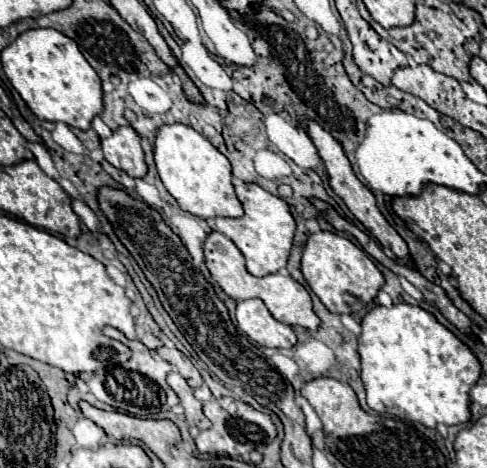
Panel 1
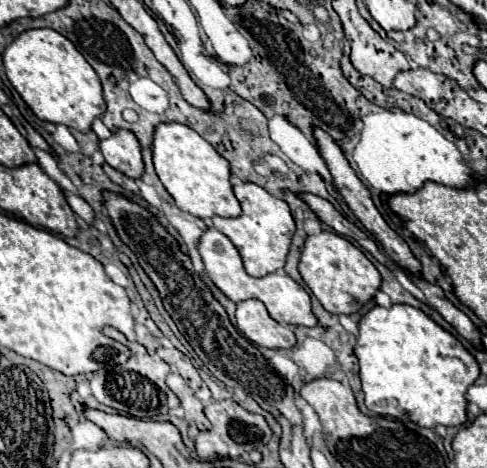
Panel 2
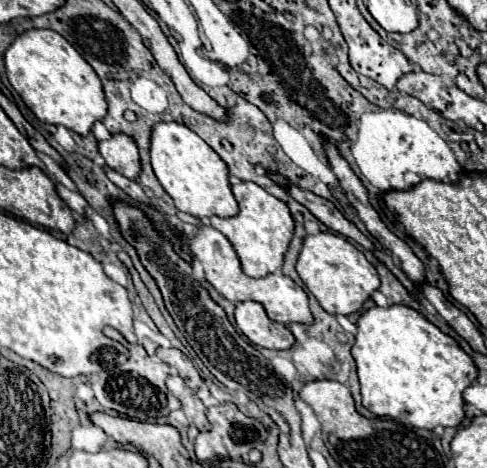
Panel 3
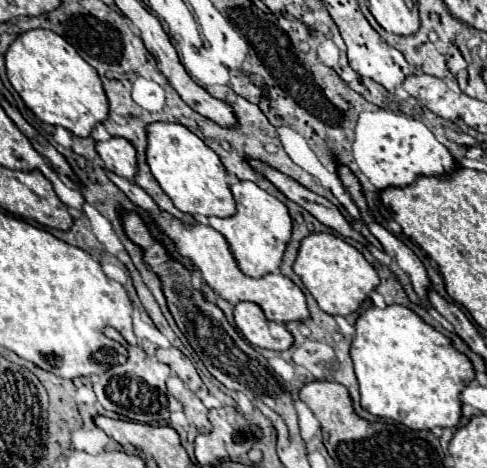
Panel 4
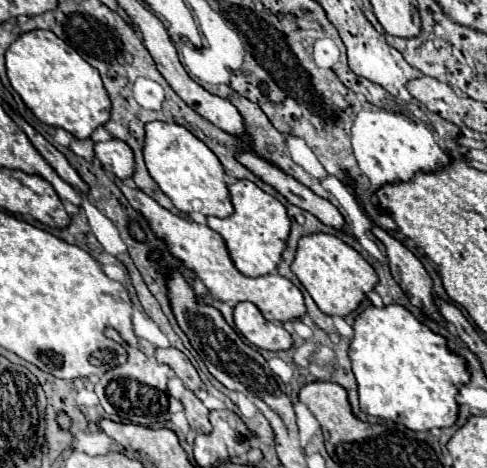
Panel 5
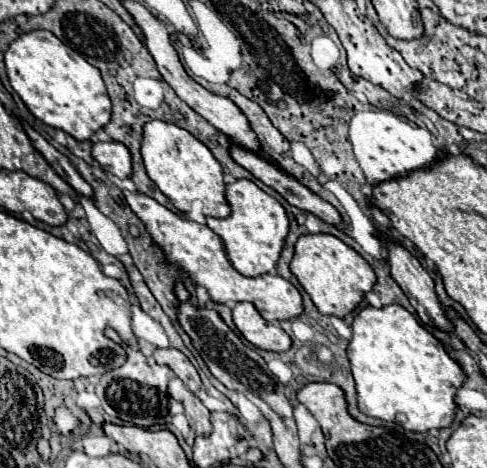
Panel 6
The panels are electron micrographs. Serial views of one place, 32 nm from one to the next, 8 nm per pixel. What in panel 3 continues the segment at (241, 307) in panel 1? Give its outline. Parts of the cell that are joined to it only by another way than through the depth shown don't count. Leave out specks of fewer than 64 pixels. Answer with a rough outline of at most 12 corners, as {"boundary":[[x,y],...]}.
{"boundary":[[254,300],[236,304],[236,324],[252,344],[286,350],[290,328]]}

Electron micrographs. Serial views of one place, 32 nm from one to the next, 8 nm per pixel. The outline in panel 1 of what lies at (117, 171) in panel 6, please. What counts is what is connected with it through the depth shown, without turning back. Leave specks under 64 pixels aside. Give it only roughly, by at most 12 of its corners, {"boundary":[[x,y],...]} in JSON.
{"boundary":[[120,126],[102,140],[104,158],[132,178],[148,172],[140,134]]}

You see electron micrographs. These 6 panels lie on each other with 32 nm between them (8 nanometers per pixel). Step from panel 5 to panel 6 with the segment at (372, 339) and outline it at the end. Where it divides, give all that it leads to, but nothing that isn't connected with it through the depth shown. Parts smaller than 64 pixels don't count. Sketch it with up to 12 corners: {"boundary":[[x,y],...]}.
{"boundary":[[368,306],[348,360],[358,408],[448,428],[462,366],[406,308]]}

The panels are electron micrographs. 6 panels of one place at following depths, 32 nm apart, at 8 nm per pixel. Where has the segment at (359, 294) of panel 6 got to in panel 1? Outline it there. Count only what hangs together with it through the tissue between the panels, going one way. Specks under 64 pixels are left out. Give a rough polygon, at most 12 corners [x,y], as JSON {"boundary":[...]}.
{"boundary":[[338,232],[310,234],[302,274],[322,304],[376,298],[384,276]]}

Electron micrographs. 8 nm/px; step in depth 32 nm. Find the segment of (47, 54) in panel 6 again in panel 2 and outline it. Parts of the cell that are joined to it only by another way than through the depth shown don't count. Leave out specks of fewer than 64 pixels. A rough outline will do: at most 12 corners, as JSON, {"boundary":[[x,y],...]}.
{"boundary":[[52,28],[4,50],[10,84],[40,120],[88,132],[100,78]]}

